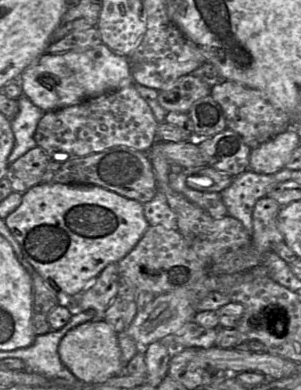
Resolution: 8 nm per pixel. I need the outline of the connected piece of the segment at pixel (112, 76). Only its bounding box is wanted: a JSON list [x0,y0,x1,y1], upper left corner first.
[18,43,134,113]

